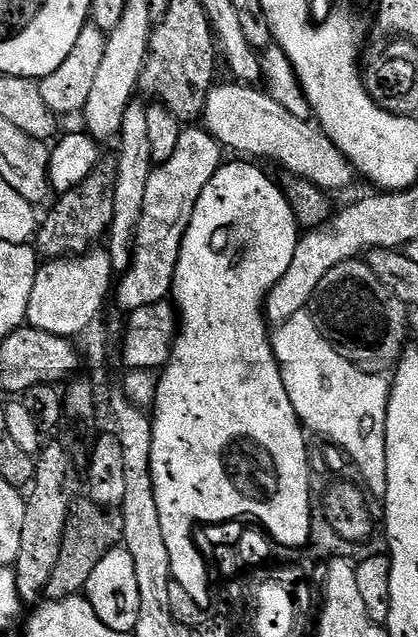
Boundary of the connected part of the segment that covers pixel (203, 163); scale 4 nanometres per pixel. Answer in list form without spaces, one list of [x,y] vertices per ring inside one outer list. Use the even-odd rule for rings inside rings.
[[[191,125],[181,133],[181,141],[177,141],[173,155],[152,170],[145,185],[145,205],[137,225],[131,264],[122,272],[120,279],[123,280],[120,283],[118,280],[113,291],[113,299],[119,302],[123,313],[164,302],[171,295],[185,229],[189,229],[193,209],[205,185],[209,185],[209,181],[218,173],[224,159],[224,148],[219,146],[215,138],[202,126]]]

